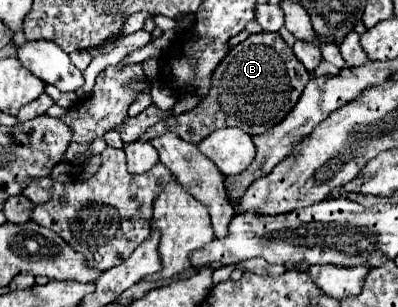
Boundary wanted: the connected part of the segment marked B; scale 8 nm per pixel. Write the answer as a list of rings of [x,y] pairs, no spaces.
[[[252,34],[250,38],[234,46],[220,62],[220,66],[212,74],[210,94],[194,110],[164,118],[156,126],[148,128],[140,136],[140,142],[150,142],[152,138],[170,130],[178,138],[196,144],[214,130],[226,126],[238,126],[250,136],[264,134],[272,126],[280,124],[282,118],[296,106],[310,78],[312,76],[308,74],[308,70],[304,70],[304,64],[294,56],[292,46],[288,46],[280,34]]]

